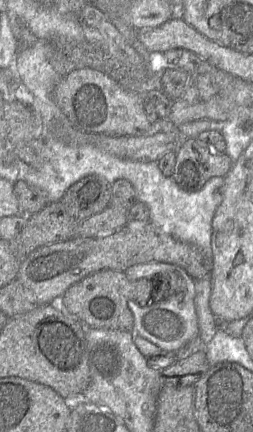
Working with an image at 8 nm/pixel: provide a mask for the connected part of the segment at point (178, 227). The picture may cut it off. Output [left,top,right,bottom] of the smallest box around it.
[17,129,224,261]

